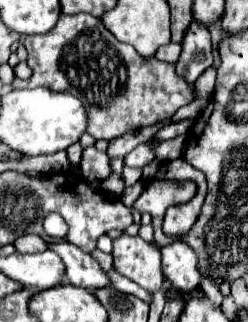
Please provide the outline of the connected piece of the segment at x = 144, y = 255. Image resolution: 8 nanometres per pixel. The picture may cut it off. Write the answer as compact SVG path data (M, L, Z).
M121 234L113 240L113 260L113 266L121 276L137 282L149 292L157 292L161 288L161 254L155 244L145 242L141 236Z

